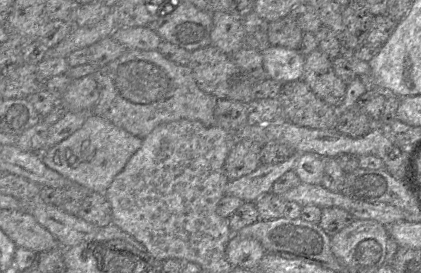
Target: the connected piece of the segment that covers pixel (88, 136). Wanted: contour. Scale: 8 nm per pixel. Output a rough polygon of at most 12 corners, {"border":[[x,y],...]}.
{"border":[[91,112],[40,153],[51,170],[105,193],[143,139]]}

